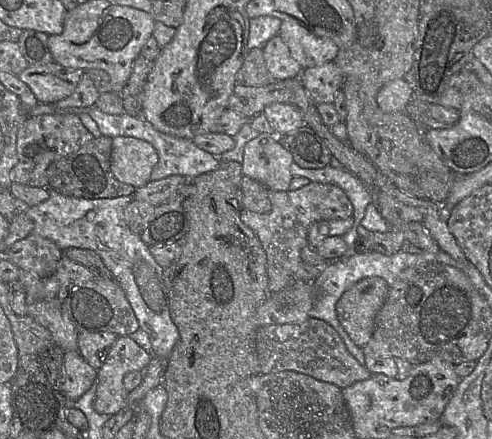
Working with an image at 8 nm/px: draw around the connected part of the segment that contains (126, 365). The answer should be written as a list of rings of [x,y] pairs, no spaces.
[[[118,336],[114,344],[110,347],[107,357],[101,357],[104,360],[103,365],[97,370],[97,390],[93,402],[94,409],[100,414],[115,415],[119,411],[128,407],[128,394],[123,384],[124,376],[131,371],[141,371],[151,360],[152,355],[145,351],[130,336]]]

